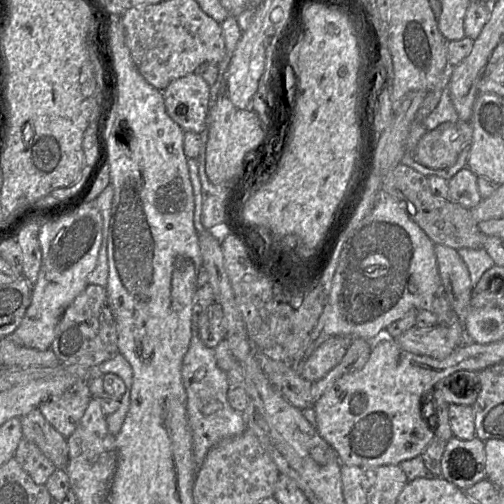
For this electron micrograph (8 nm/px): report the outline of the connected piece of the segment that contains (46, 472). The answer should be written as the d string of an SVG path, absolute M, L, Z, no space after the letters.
M22 439L14 454L15 460L37 485L45 485L56 470L54 464L32 442Z

